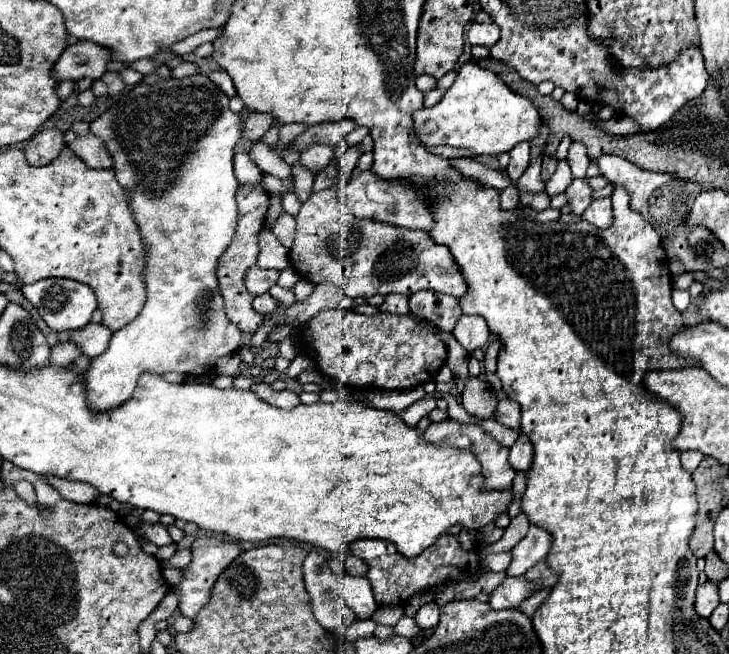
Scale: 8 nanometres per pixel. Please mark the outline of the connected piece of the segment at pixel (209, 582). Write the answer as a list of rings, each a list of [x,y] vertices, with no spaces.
[[[198,537],[192,547],[190,547],[190,553],[192,553],[192,561],[188,567],[182,569],[182,579],[178,583],[172,585],[172,589],[176,591],[178,595],[178,611],[184,615],[184,617],[190,617],[194,619],[198,615],[198,611],[204,607],[204,603],[208,601],[208,595],[210,595],[210,589],[212,585],[216,583],[218,575],[242,553],[242,547],[238,543],[230,543],[230,541],[222,541],[218,537]]]

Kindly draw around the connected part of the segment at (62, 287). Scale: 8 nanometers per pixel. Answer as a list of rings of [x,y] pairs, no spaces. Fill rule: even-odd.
[[[48,277],[48,279],[36,281],[36,283],[24,285],[22,293],[38,309],[38,313],[46,321],[46,325],[56,333],[58,331],[74,331],[74,329],[80,329],[80,327],[88,325],[94,309],[98,307],[94,291],[88,285],[84,285],[80,281],[74,281],[74,279]]]

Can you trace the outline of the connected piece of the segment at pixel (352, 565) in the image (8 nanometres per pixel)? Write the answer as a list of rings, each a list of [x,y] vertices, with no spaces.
[[[348,555],[346,559],[344,559],[344,567],[346,567],[346,573],[350,573],[350,575],[364,575],[366,573],[366,565],[362,563],[362,559],[358,559],[358,557],[354,557],[354,555]]]

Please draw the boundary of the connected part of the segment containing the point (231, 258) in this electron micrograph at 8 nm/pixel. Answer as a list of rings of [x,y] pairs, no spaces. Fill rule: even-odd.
[[[262,185],[258,187],[240,187],[236,196],[238,197],[238,220],[234,239],[230,243],[230,247],[224,251],[224,255],[218,261],[218,283],[220,283],[220,291],[224,297],[224,307],[226,307],[226,315],[228,319],[240,329],[240,331],[248,331],[254,333],[256,327],[262,323],[264,315],[258,315],[252,309],[252,295],[246,291],[244,287],[244,271],[248,267],[252,267],[256,263],[256,255],[258,255],[258,233],[262,229],[264,217],[266,217],[266,209],[268,209],[268,195],[262,189]]]

